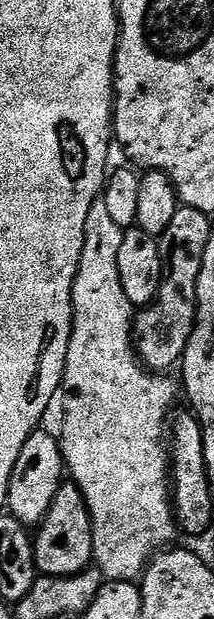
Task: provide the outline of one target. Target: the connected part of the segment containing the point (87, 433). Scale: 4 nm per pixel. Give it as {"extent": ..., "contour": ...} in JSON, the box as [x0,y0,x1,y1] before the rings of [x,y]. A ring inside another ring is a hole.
{"extent":[58,200,178,582],"contour":[[[99,200],[94,203],[94,207],[90,207],[90,215],[86,219],[86,239],[84,240],[84,246],[82,247],[82,259],[78,263],[78,275],[74,279],[74,287],[72,288],[72,338],[68,344],[68,354],[66,355],[66,363],[64,364],[64,380],[62,382],[62,401],[64,397],[64,426],[61,427],[60,433],[58,432],[58,440],[60,442],[60,449],[64,452],[64,463],[66,466],[67,476],[70,478],[71,484],[76,485],[82,491],[82,495],[86,499],[88,504],[88,510],[92,516],[92,559],[95,568],[99,569],[104,574],[108,581],[130,581],[135,582],[137,579],[143,578],[144,571],[148,567],[149,561],[156,556],[157,553],[169,548],[173,544],[172,541],[178,534],[178,522],[176,520],[176,514],[174,512],[174,497],[170,492],[170,449],[166,444],[166,426],[169,424],[170,418],[173,416],[172,408],[176,405],[176,389],[178,393],[178,385],[171,381],[171,376],[161,375],[159,372],[153,371],[145,367],[137,352],[134,344],[134,306],[130,303],[130,299],[126,299],[126,291],[122,291],[122,279],[118,279],[118,250],[122,247],[122,239],[124,238],[124,230],[118,227],[118,223],[114,223],[114,218],[110,216],[110,211],[106,207],[104,200]]]}

